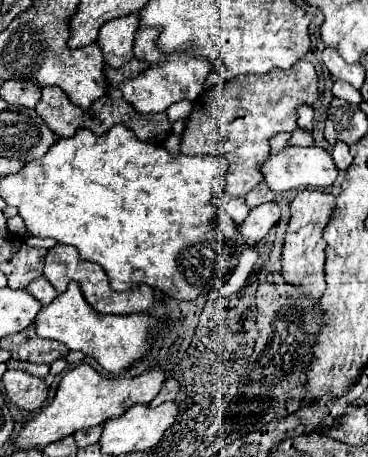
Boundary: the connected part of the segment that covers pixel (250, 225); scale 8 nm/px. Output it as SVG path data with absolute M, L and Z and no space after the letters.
M266 202L266 204L250 210L248 218L238 226L238 230L248 240L248 244L254 244L254 242L262 240L278 220L280 220L278 204Z

